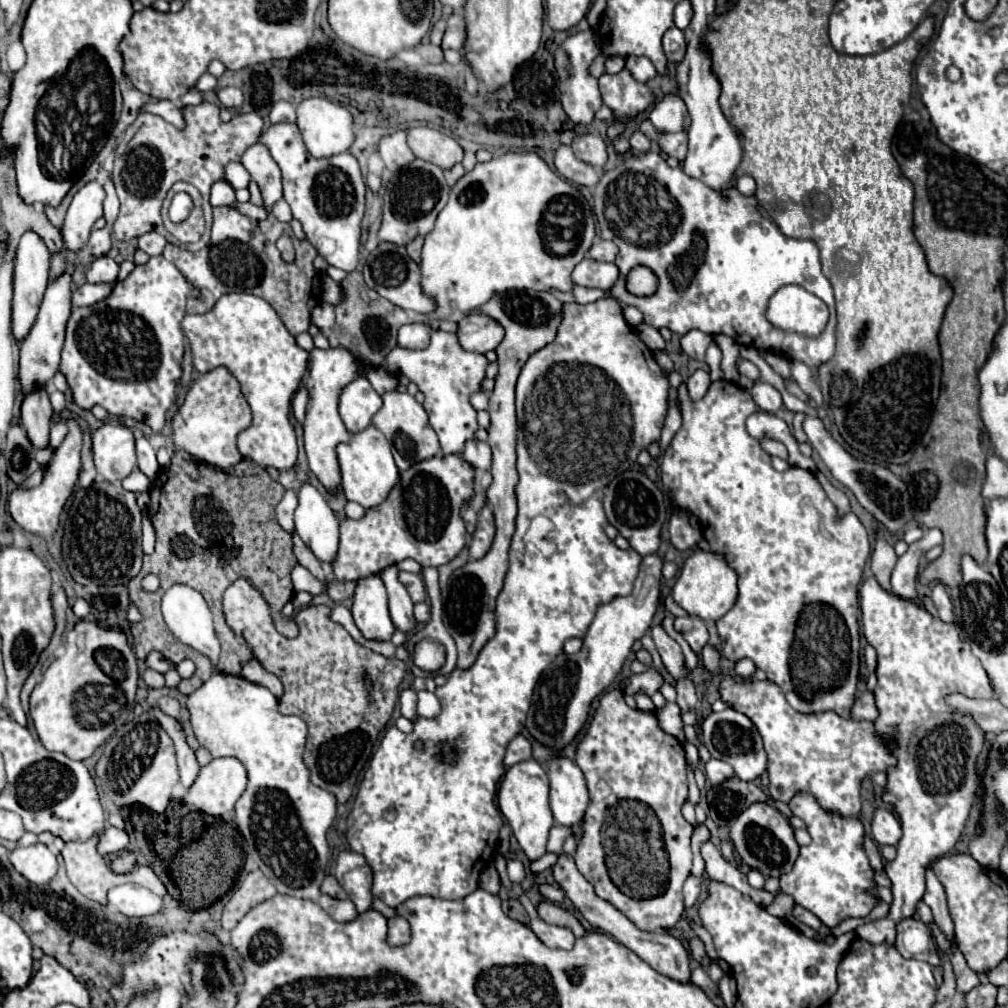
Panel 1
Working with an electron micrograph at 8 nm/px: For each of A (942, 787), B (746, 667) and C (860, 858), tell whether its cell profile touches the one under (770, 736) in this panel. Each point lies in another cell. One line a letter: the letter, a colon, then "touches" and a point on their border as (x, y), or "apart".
A: touches (894, 757)
B: touches (741, 678)
C: touches (821, 806)

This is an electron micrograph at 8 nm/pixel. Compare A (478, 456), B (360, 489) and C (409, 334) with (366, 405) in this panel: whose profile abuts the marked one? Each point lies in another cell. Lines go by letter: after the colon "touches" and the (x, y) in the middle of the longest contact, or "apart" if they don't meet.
A: apart
B: touches (361, 429)
C: apart

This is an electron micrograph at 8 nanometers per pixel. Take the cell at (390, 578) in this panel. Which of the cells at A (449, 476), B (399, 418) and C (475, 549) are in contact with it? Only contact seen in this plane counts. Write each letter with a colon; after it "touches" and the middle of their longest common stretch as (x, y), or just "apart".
A: touches (385, 567)
B: apart
C: apart

